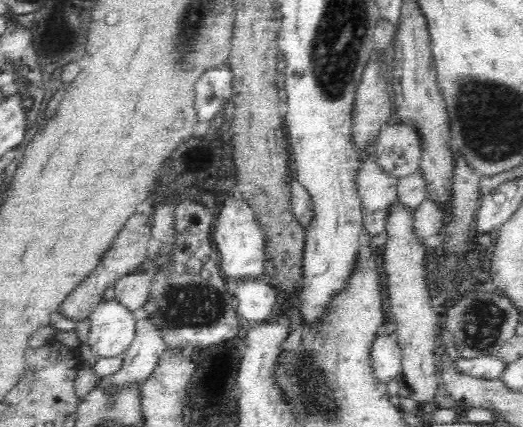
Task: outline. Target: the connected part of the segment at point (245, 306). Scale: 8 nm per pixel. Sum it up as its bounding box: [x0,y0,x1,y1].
[233,278,282,322]

